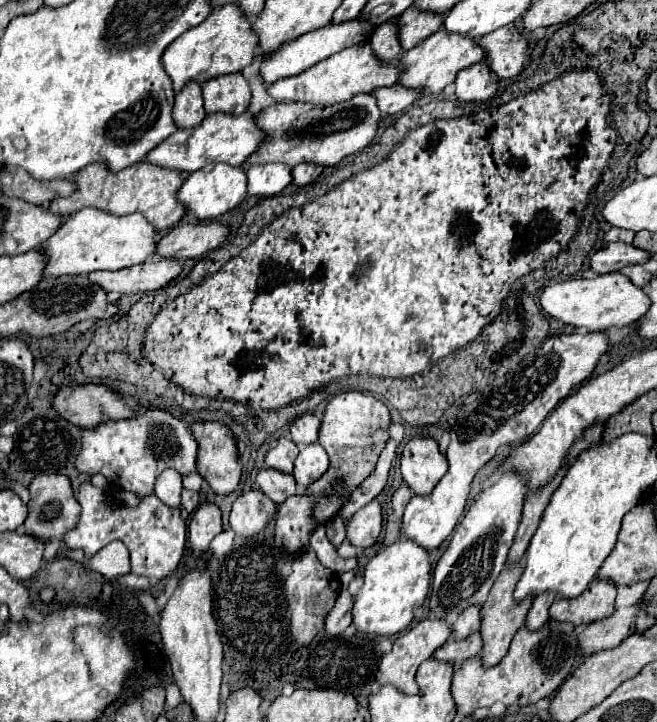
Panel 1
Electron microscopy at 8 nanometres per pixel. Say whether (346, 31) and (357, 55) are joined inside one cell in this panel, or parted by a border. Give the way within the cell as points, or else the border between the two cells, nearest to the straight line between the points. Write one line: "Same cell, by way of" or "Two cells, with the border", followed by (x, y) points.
Two cells, with the border (281, 79), (299, 75), (310, 67), (317, 65), (321, 60), (326, 60), (351, 46), (368, 41)

